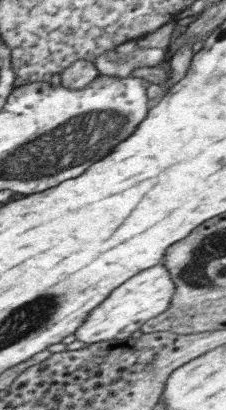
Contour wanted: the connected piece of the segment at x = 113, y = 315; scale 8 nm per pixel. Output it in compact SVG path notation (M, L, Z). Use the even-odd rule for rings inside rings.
M161 262L129 277L129 280L112 290L97 308L87 314L85 322L77 328L74 335L77 340L89 344L128 340L135 330L139 330L144 323L158 317L169 308L173 294L175 281L171 279L169 269Z

